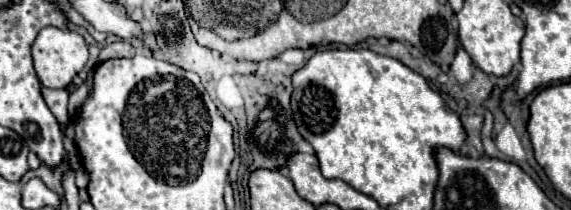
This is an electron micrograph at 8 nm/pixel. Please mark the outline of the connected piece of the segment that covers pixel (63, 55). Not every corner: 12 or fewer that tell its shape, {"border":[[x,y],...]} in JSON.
{"border":[[43,28],[33,42],[35,72],[67,88],[89,50],[69,28]]}

